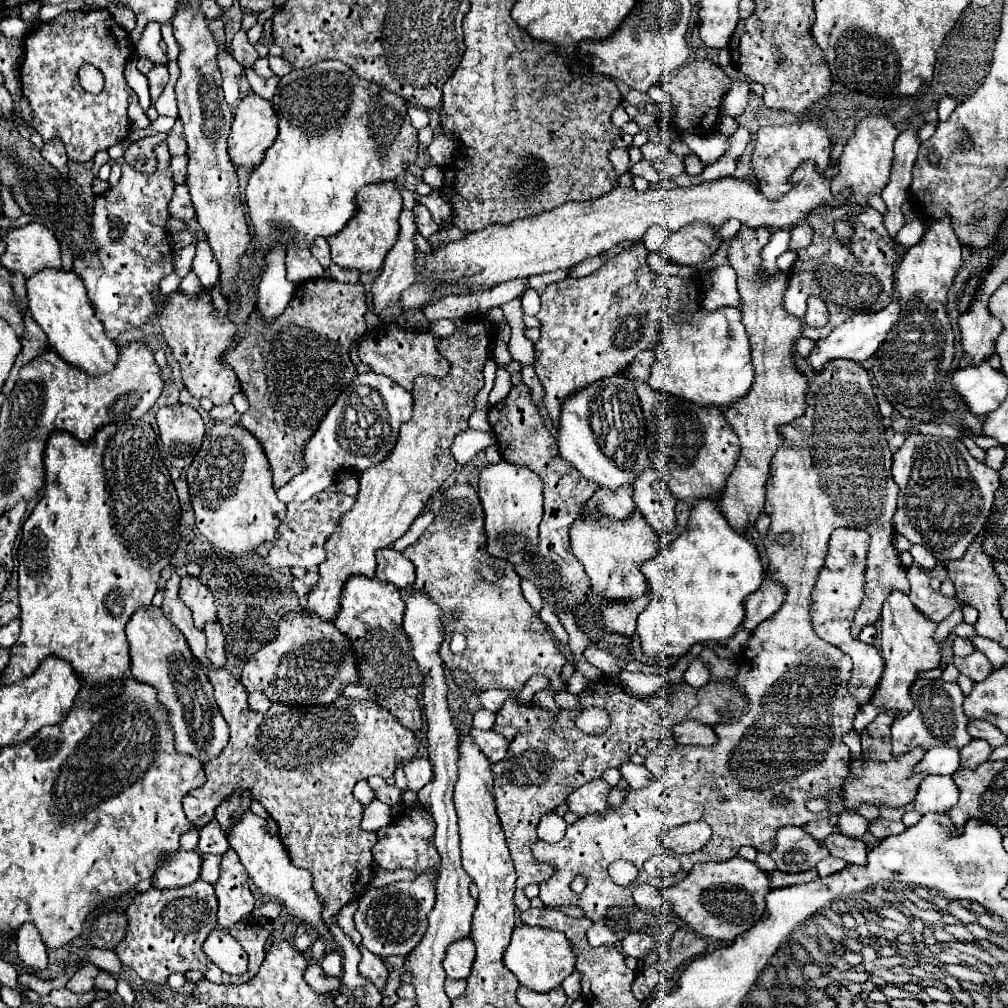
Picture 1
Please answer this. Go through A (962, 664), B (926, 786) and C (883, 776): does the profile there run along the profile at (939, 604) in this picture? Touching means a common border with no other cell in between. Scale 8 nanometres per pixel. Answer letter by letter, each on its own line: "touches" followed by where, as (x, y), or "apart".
A: apart
B: apart
C: apart

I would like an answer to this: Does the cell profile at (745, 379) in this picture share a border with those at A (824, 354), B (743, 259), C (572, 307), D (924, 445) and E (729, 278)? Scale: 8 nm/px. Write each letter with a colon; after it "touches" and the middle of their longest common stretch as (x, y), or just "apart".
A: apart
B: touches (750, 360)
C: touches (661, 330)
D: apart
E: touches (718, 308)

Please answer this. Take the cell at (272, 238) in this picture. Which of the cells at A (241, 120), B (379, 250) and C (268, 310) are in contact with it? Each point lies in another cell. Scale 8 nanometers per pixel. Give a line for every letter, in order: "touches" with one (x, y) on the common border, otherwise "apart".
A: touches (274, 139)
B: touches (360, 205)
C: touches (284, 264)

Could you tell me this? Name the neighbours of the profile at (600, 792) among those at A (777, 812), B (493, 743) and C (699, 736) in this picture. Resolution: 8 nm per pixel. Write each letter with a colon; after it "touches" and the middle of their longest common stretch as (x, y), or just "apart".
A: touches (596, 813)
B: apart
C: apart

